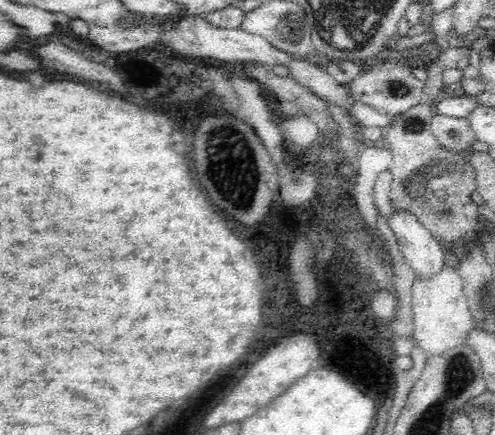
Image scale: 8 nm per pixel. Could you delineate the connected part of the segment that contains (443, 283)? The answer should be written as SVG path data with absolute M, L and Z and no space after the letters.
M446 263L442 268L431 277L422 278L415 274L411 288L411 311L413 314L413 338L416 344L420 345L428 355L434 353L440 354L453 346L465 342L467 332L473 328L473 320L470 316L467 298L464 294L464 285L462 277L459 275L459 269Z

